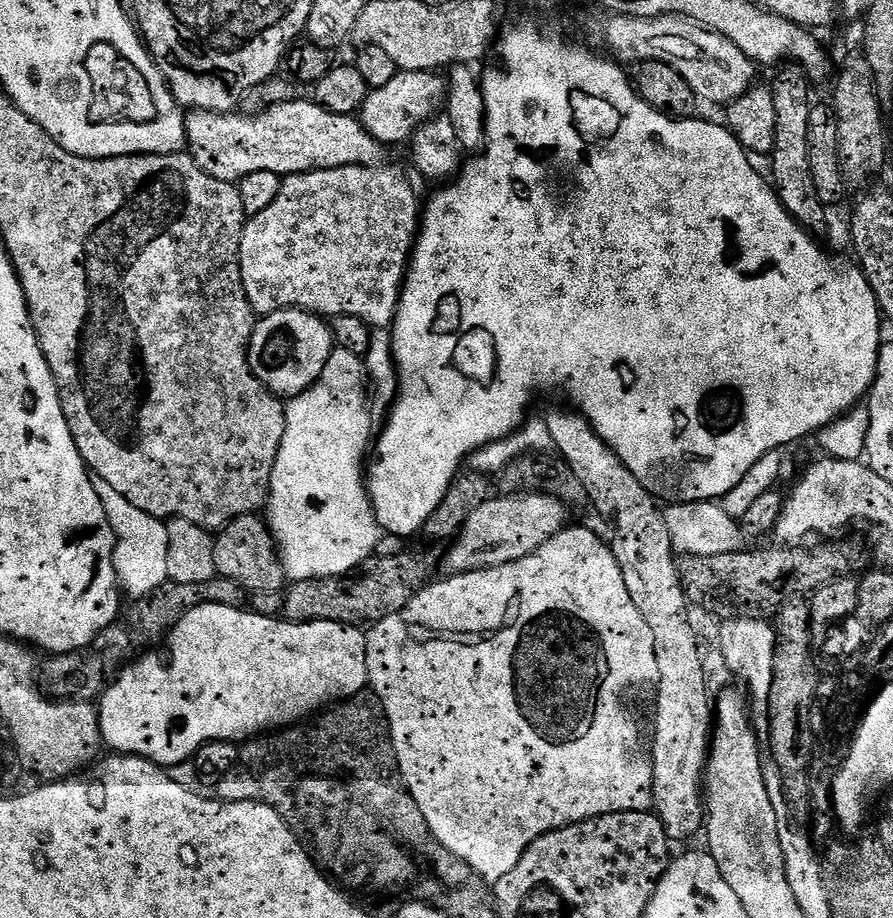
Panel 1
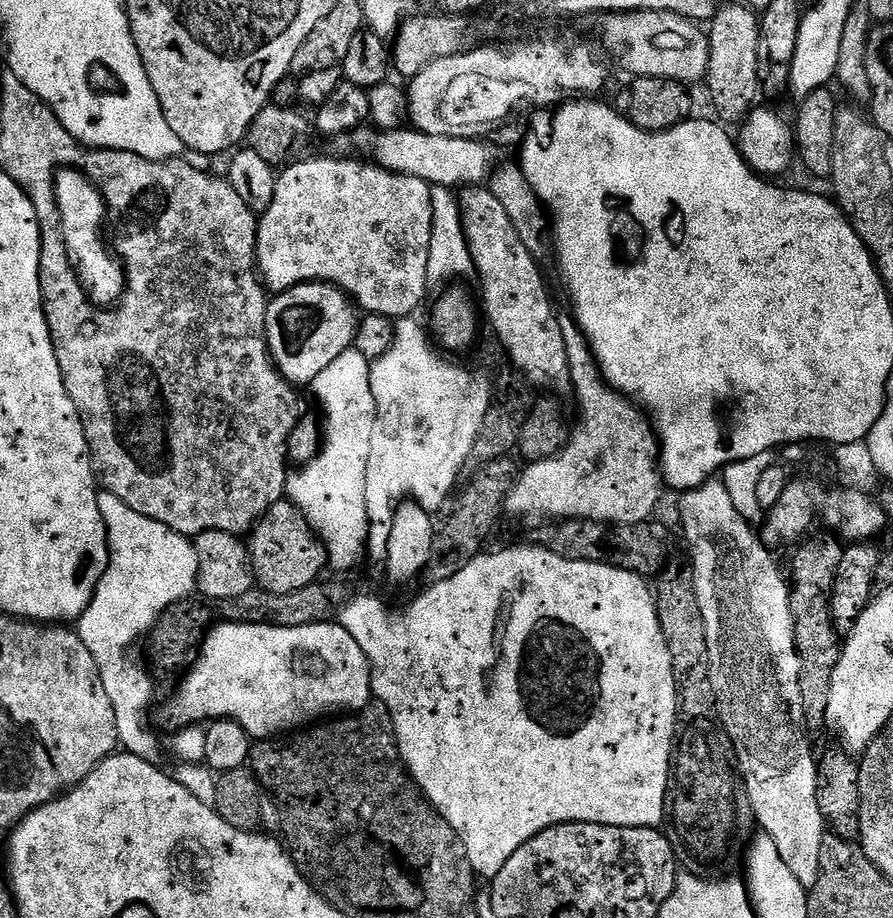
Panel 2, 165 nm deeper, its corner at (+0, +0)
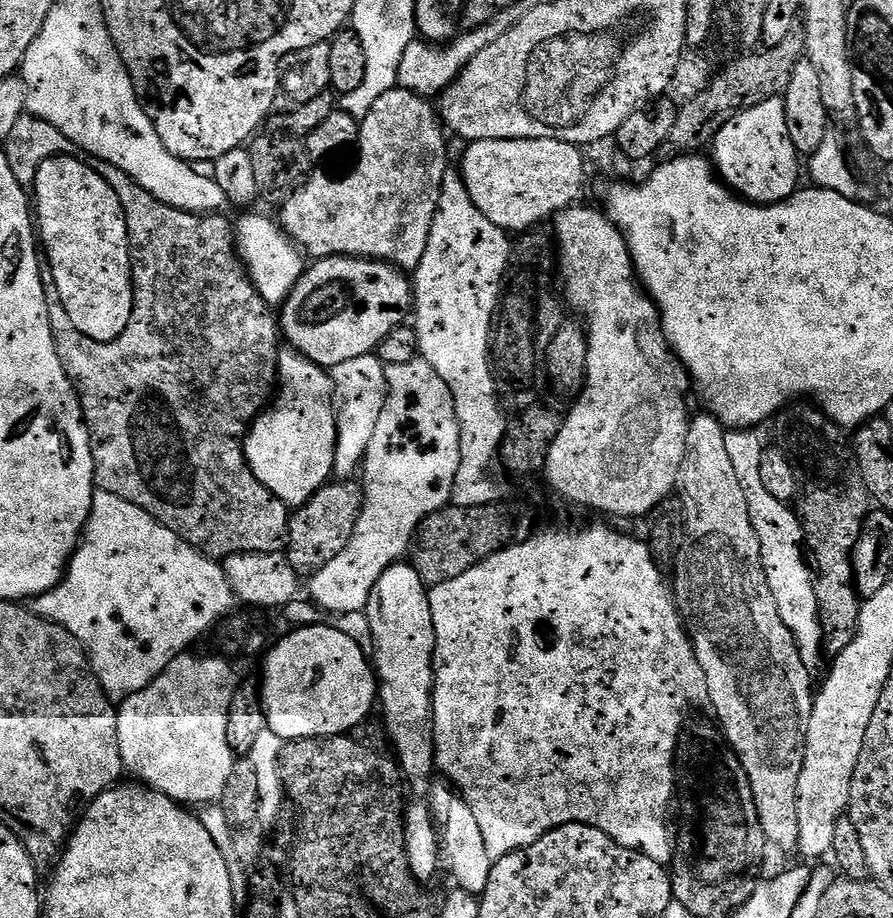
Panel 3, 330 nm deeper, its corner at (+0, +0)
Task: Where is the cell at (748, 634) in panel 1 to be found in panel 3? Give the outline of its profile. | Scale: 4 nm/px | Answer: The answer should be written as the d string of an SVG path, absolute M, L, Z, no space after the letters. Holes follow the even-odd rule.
M711 414L705 416L693 415L688 421L688 433L686 434L686 458L682 462L680 471L680 482L678 485L679 507L682 509L684 521L684 542L675 553L676 560L676 588L674 584L674 599L682 613L683 623L686 625L688 639L692 642L692 653L700 667L699 675L704 676L704 684L708 687L708 700L716 711L719 727L724 733L729 748L736 753L736 757L742 762L742 766L748 775L748 781L752 787L752 793L756 799L756 809L760 815L760 825L764 827L764 835L768 837L773 845L780 848L795 849L798 844L798 814L796 813L796 787L798 778L802 774L804 765L804 747L806 746L806 734L810 726L810 714L812 713L812 702L814 699L814 684L812 688L812 676L809 665L804 663L800 657L800 648L786 625L782 622L778 606L774 602L774 594L768 585L768 579L764 573L764 563L760 560L760 544L755 526L748 513L748 503L742 482L734 470L734 462L730 462L730 454L726 450L726 438L728 432L723 424Z

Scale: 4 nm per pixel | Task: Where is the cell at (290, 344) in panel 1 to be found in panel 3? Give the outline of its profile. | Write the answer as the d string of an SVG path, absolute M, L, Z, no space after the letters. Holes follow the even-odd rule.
M331 256L305 267L300 281L282 305L278 324L293 349L318 367L331 370L350 358L373 355L390 330L409 319L414 308L414 284L391 264Z

